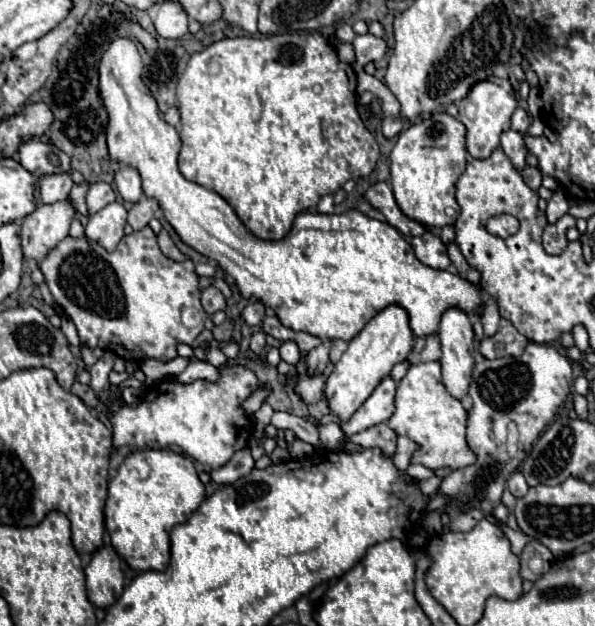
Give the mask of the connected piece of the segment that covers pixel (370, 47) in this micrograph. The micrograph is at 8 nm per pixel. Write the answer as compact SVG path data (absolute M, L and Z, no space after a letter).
M370 33L358 35L352 41L352 47L356 51L356 67L364 67L370 61L378 61L386 55L386 43L384 39L374 37Z

